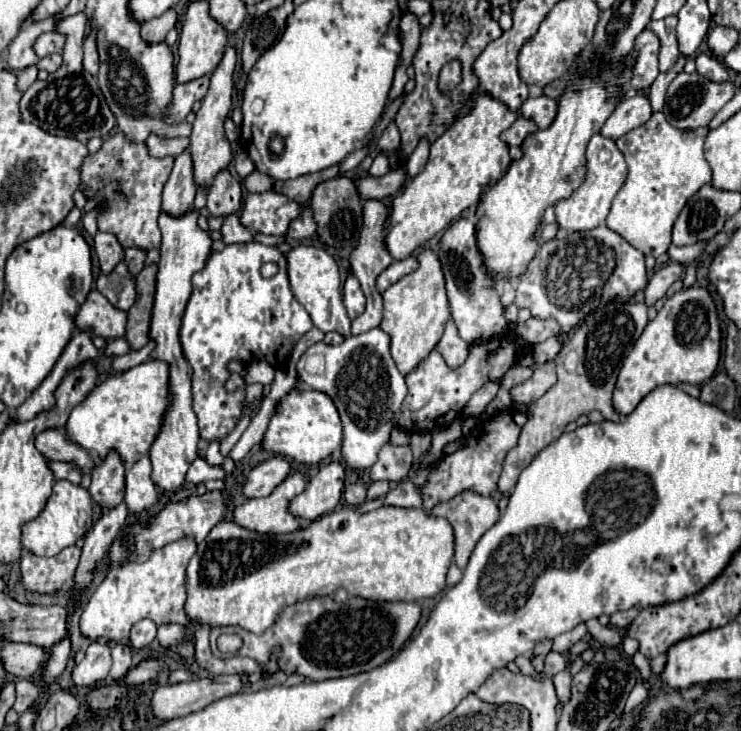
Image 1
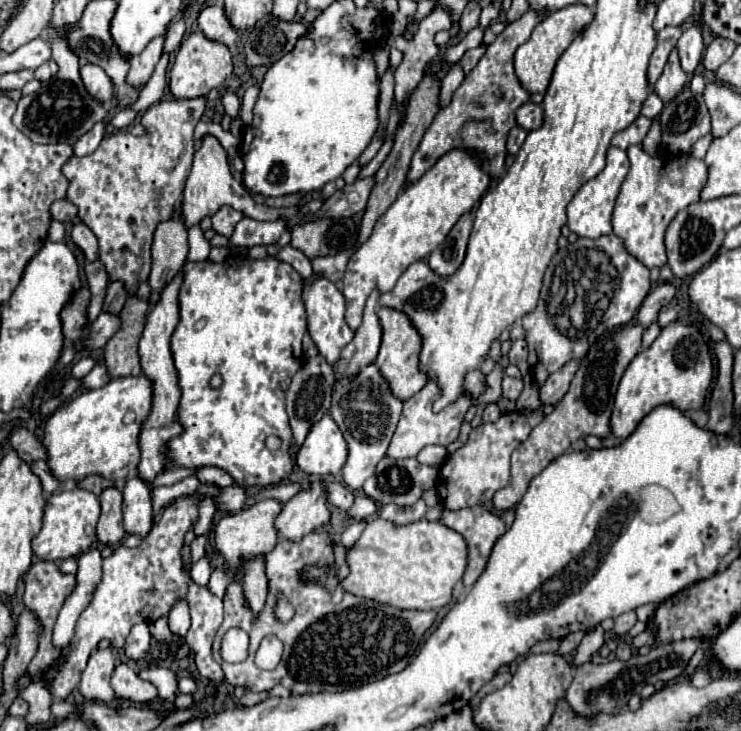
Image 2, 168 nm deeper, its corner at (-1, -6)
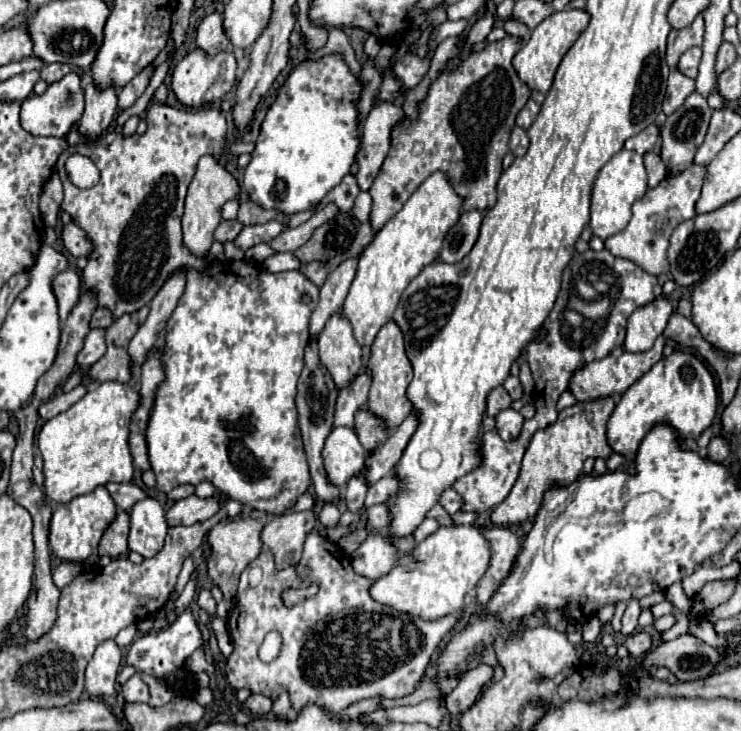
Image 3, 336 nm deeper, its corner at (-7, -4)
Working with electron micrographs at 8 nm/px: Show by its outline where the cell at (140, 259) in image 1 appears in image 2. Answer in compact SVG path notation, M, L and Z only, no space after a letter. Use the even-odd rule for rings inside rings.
M110 282L110 284L108 284L108 290L106 290L106 298L104 298L102 312L120 314L126 298L128 298L128 296L126 296L124 284L122 284L122 282Z

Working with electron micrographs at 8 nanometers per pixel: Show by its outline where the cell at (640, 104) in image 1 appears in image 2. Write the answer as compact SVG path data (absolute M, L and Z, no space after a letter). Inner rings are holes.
M640 116L634 124L630 124L626 130L618 132L618 134L612 138L612 146L626 150L626 148L632 146L632 144L642 144L644 136L646 136L648 130L650 130L650 124L652 124L652 122L650 122L648 118Z

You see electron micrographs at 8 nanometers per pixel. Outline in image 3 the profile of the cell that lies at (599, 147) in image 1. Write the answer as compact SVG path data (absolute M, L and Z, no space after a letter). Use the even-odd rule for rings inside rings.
M620 150L598 174L592 188L592 202L590 202L590 230L594 236L606 240L608 236L618 234L626 228L630 220L630 206L642 198L648 190L646 184L646 170L642 164L642 156L630 150Z

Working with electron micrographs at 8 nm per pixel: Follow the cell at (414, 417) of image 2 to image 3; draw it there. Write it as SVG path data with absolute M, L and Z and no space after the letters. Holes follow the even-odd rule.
M414 410L390 436L388 440L368 458L368 484L374 484L376 480L390 474L396 464L400 462L400 456L404 454L404 448L408 446L408 440L414 436L416 428L420 424L420 414Z

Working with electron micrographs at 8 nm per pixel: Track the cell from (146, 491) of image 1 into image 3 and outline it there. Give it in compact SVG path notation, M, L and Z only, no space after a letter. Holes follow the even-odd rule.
M152 496L138 500L130 512L128 548L144 558L150 558L162 548L166 530L168 524L162 504Z

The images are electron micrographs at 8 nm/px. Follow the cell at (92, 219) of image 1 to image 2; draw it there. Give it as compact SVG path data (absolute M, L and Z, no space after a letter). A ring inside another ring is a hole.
M82 222L76 224L70 232L70 238L84 252L88 262L94 262L98 258L98 240L96 240L96 236L92 234L92 230L88 226L84 226Z

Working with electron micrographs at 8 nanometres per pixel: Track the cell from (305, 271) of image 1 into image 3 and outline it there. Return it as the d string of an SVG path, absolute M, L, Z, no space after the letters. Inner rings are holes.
M338 310L324 324L318 336L320 360L330 370L338 388L352 382L352 376L362 368L362 346L352 334L348 318Z

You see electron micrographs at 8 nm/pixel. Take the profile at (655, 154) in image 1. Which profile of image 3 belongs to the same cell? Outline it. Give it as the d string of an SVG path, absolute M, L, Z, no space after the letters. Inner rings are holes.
M692 164L680 174L666 176L656 188L648 188L648 192L632 204L632 218L628 226L622 232L604 240L604 246L614 256L636 262L648 274L654 274L654 276L670 274L670 264L668 264L668 254L666 254L670 234L674 232L676 224L680 224L680 220L688 220L696 216L696 202L700 198L704 176L706 176L706 166Z

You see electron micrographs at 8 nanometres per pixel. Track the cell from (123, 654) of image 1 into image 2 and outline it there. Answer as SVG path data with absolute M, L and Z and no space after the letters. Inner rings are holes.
M120 664L116 666L114 674L112 674L112 688L116 692L116 696L122 696L122 698L130 698L134 702L148 702L154 698L154 686L152 684L144 684L144 680L140 680L138 676L130 676L126 678L124 676L124 670L128 666L126 664ZM120 672L122 672L122 678L120 678Z

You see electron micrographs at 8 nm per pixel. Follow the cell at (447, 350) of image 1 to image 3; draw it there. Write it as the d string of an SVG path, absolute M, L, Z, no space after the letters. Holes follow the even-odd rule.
M502 386L490 390L488 400L486 400L486 416L496 416L496 412L508 408L510 402L512 402L512 398L508 396L508 392Z

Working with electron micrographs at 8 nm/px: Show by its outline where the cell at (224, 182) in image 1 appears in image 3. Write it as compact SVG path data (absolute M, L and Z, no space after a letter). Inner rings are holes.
M222 220L214 232L214 238L218 242L226 242L226 240L234 240L238 236L238 232L242 230L242 224L238 220Z

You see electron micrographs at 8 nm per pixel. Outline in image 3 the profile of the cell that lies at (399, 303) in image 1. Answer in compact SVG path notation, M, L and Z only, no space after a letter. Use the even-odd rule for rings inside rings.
M390 320L384 324L384 328L376 334L376 340L372 344L372 356L368 360L368 368L372 372L372 388L368 398L368 410L376 416L382 416L388 420L390 428L396 428L402 424L402 420L412 412L412 402L406 396L408 384L412 382L412 364L404 350L404 336L400 332L400 326Z

